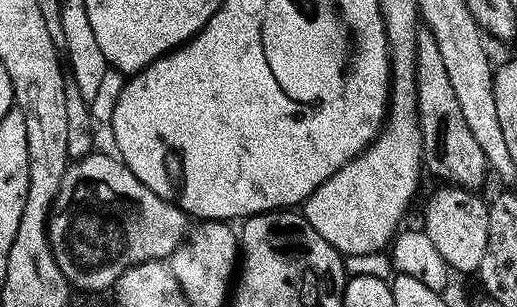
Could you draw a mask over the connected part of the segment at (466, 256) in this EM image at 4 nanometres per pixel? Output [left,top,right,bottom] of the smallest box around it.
[418,183,488,274]

